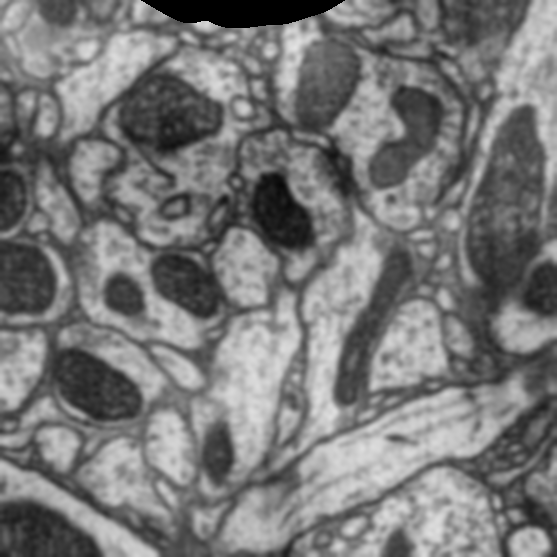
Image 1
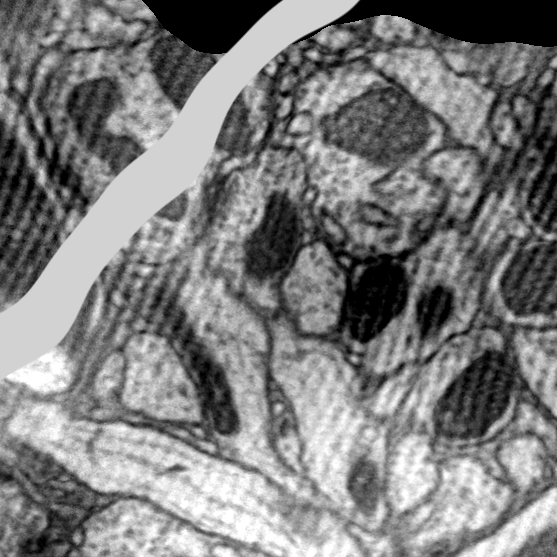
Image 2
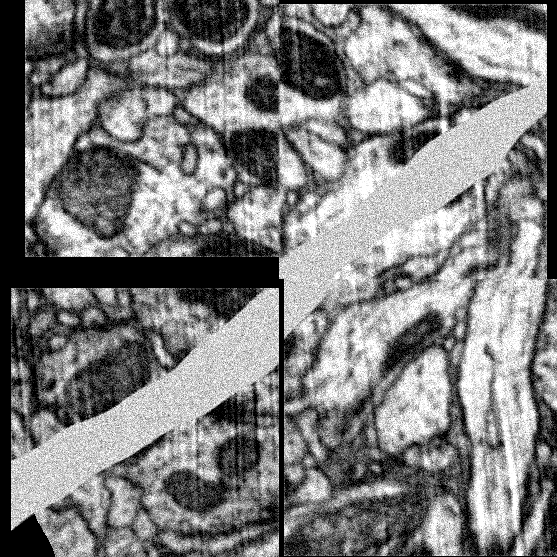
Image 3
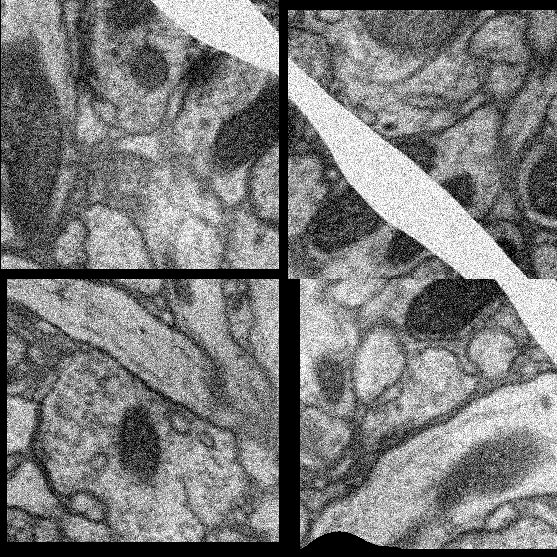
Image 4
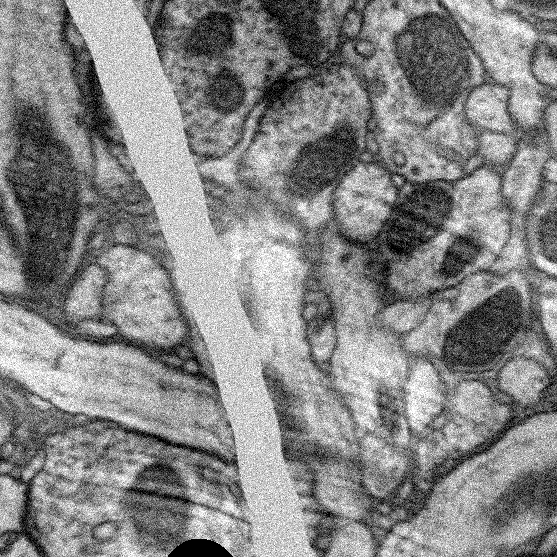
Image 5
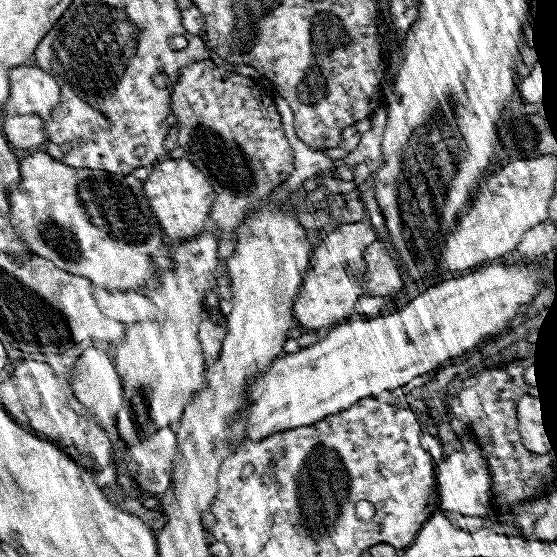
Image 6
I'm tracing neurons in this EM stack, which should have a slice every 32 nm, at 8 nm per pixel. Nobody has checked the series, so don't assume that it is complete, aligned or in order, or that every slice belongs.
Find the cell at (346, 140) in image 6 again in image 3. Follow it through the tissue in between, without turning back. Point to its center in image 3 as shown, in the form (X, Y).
(295, 472)

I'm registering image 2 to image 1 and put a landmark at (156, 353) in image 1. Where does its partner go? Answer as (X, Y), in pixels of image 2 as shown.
(413, 372)

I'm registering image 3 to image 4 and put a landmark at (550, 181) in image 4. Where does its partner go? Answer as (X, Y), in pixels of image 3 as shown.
(221, 17)

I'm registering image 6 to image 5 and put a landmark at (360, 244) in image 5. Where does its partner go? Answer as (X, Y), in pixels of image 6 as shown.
(181, 239)

